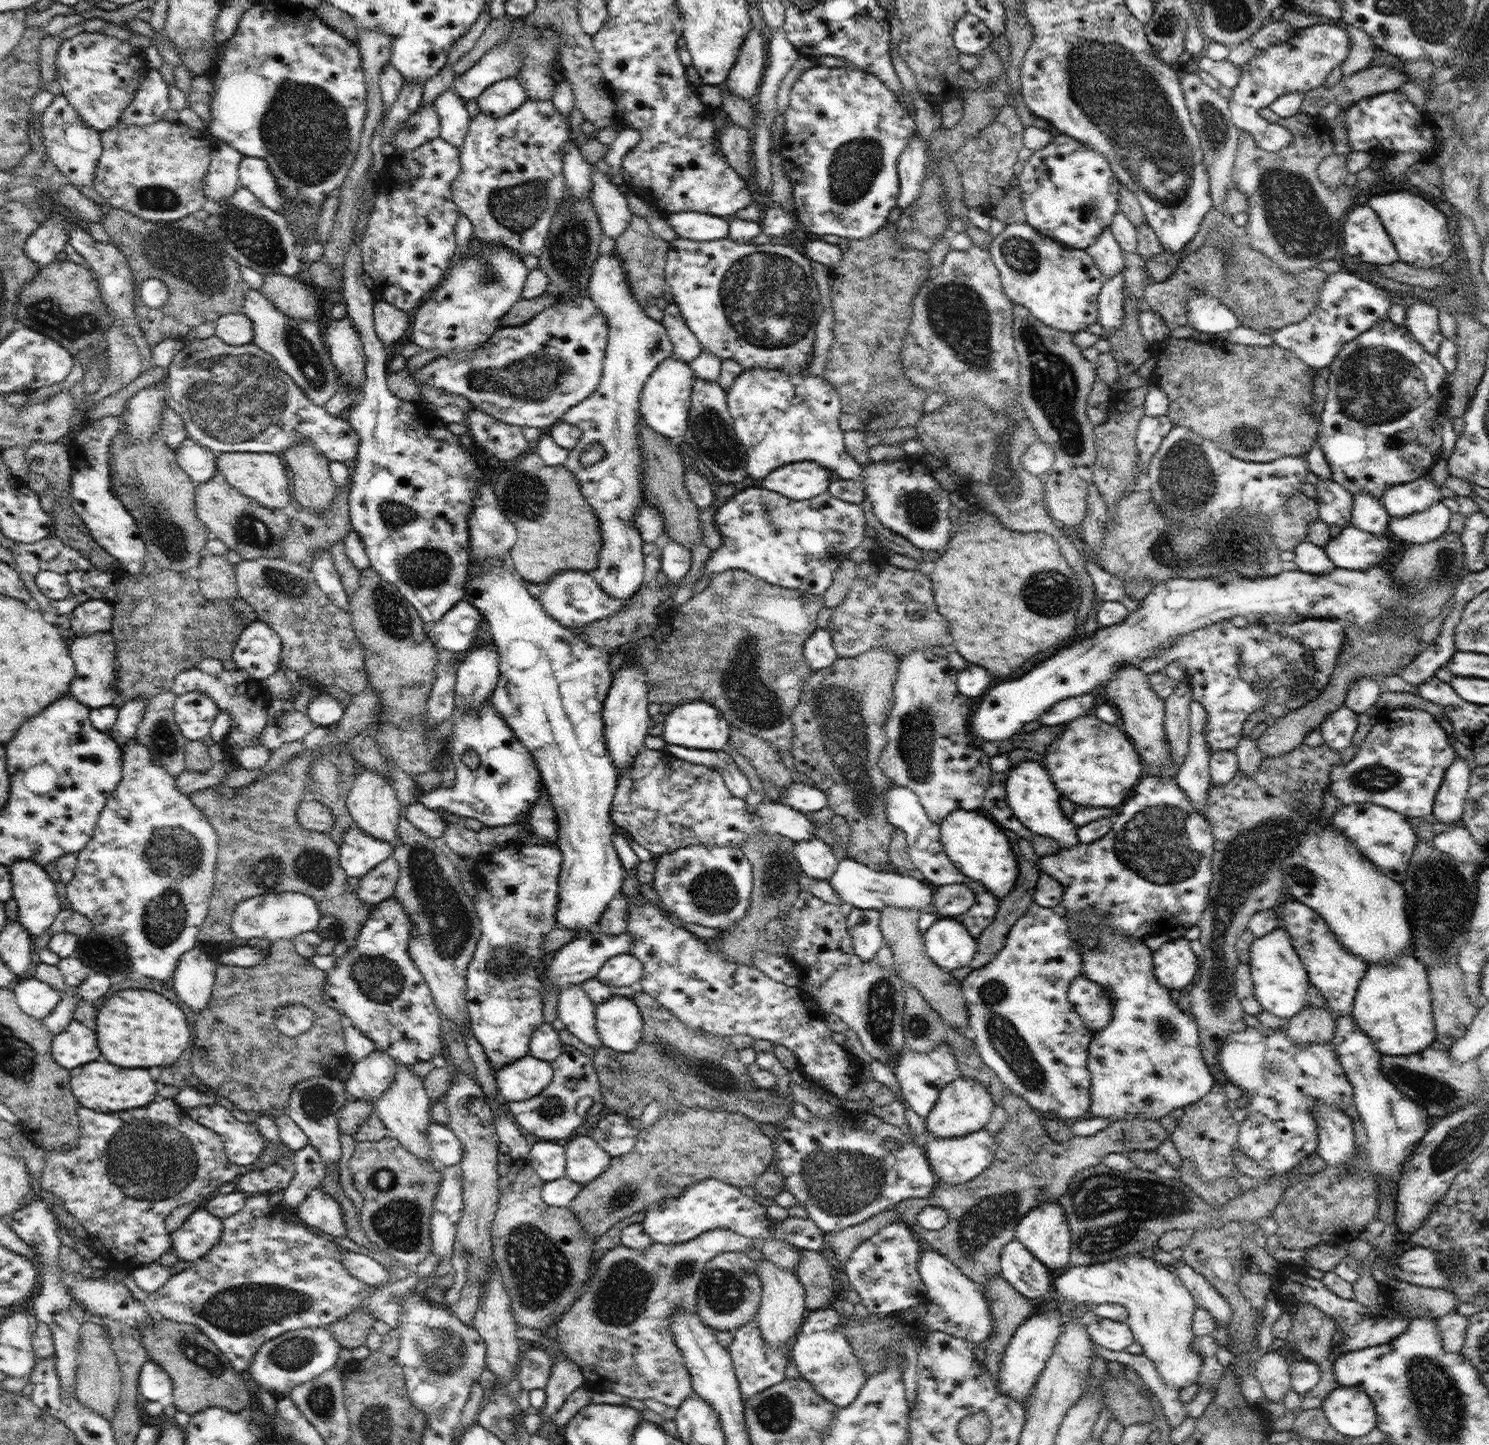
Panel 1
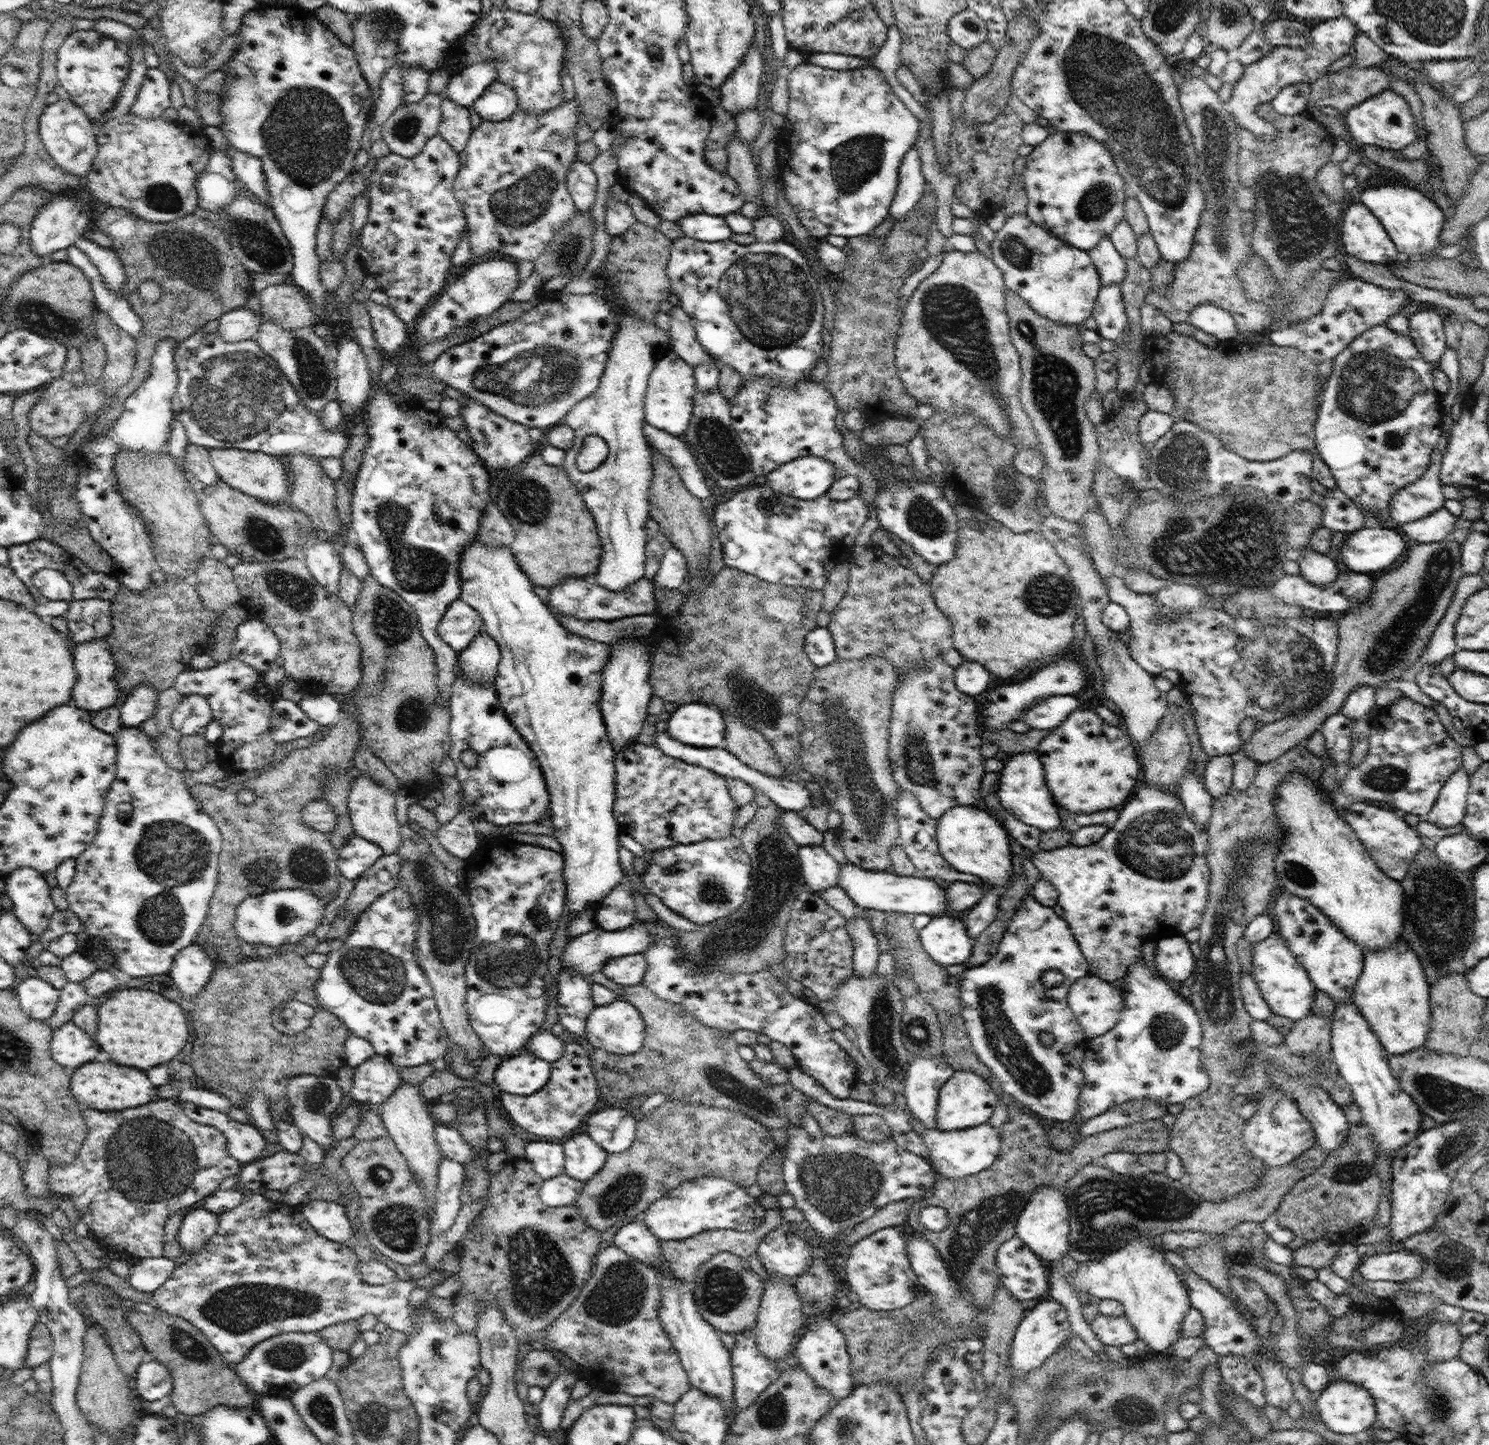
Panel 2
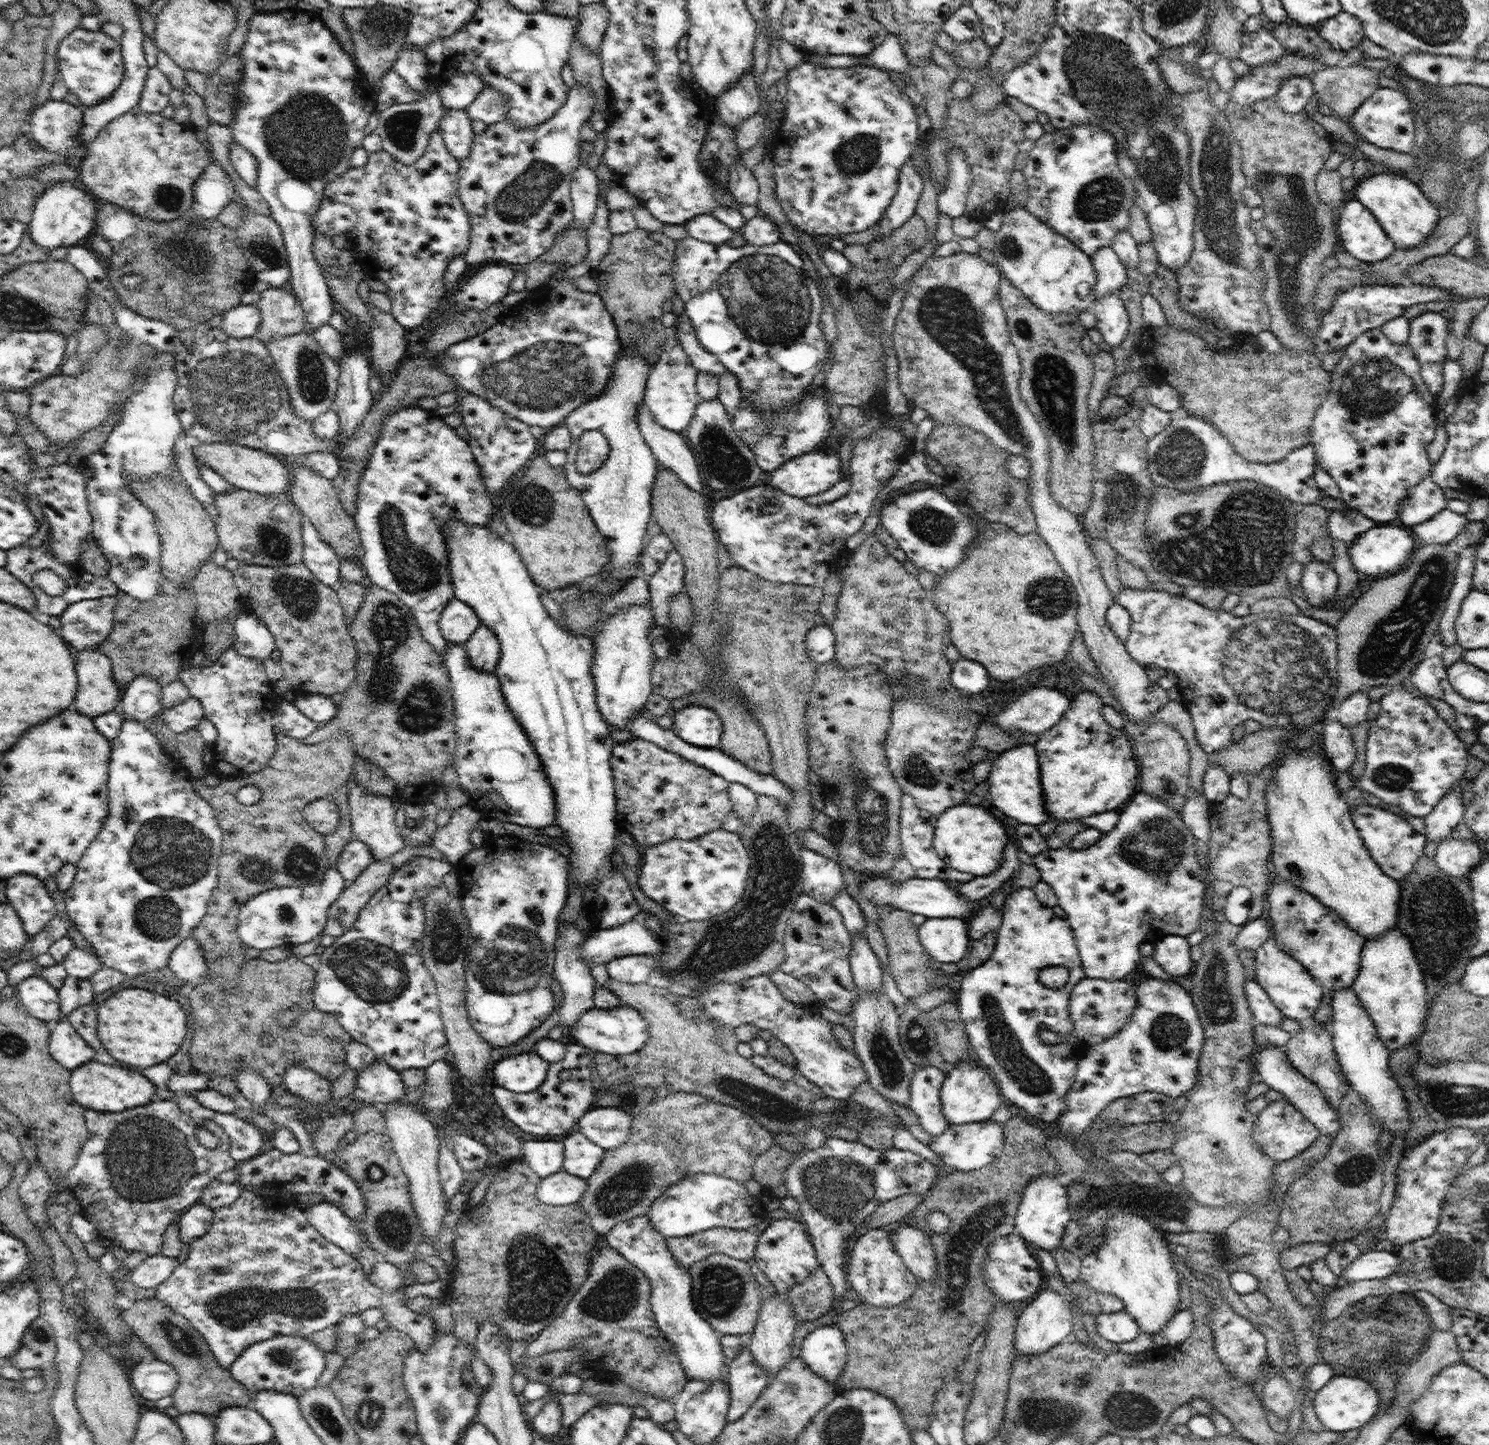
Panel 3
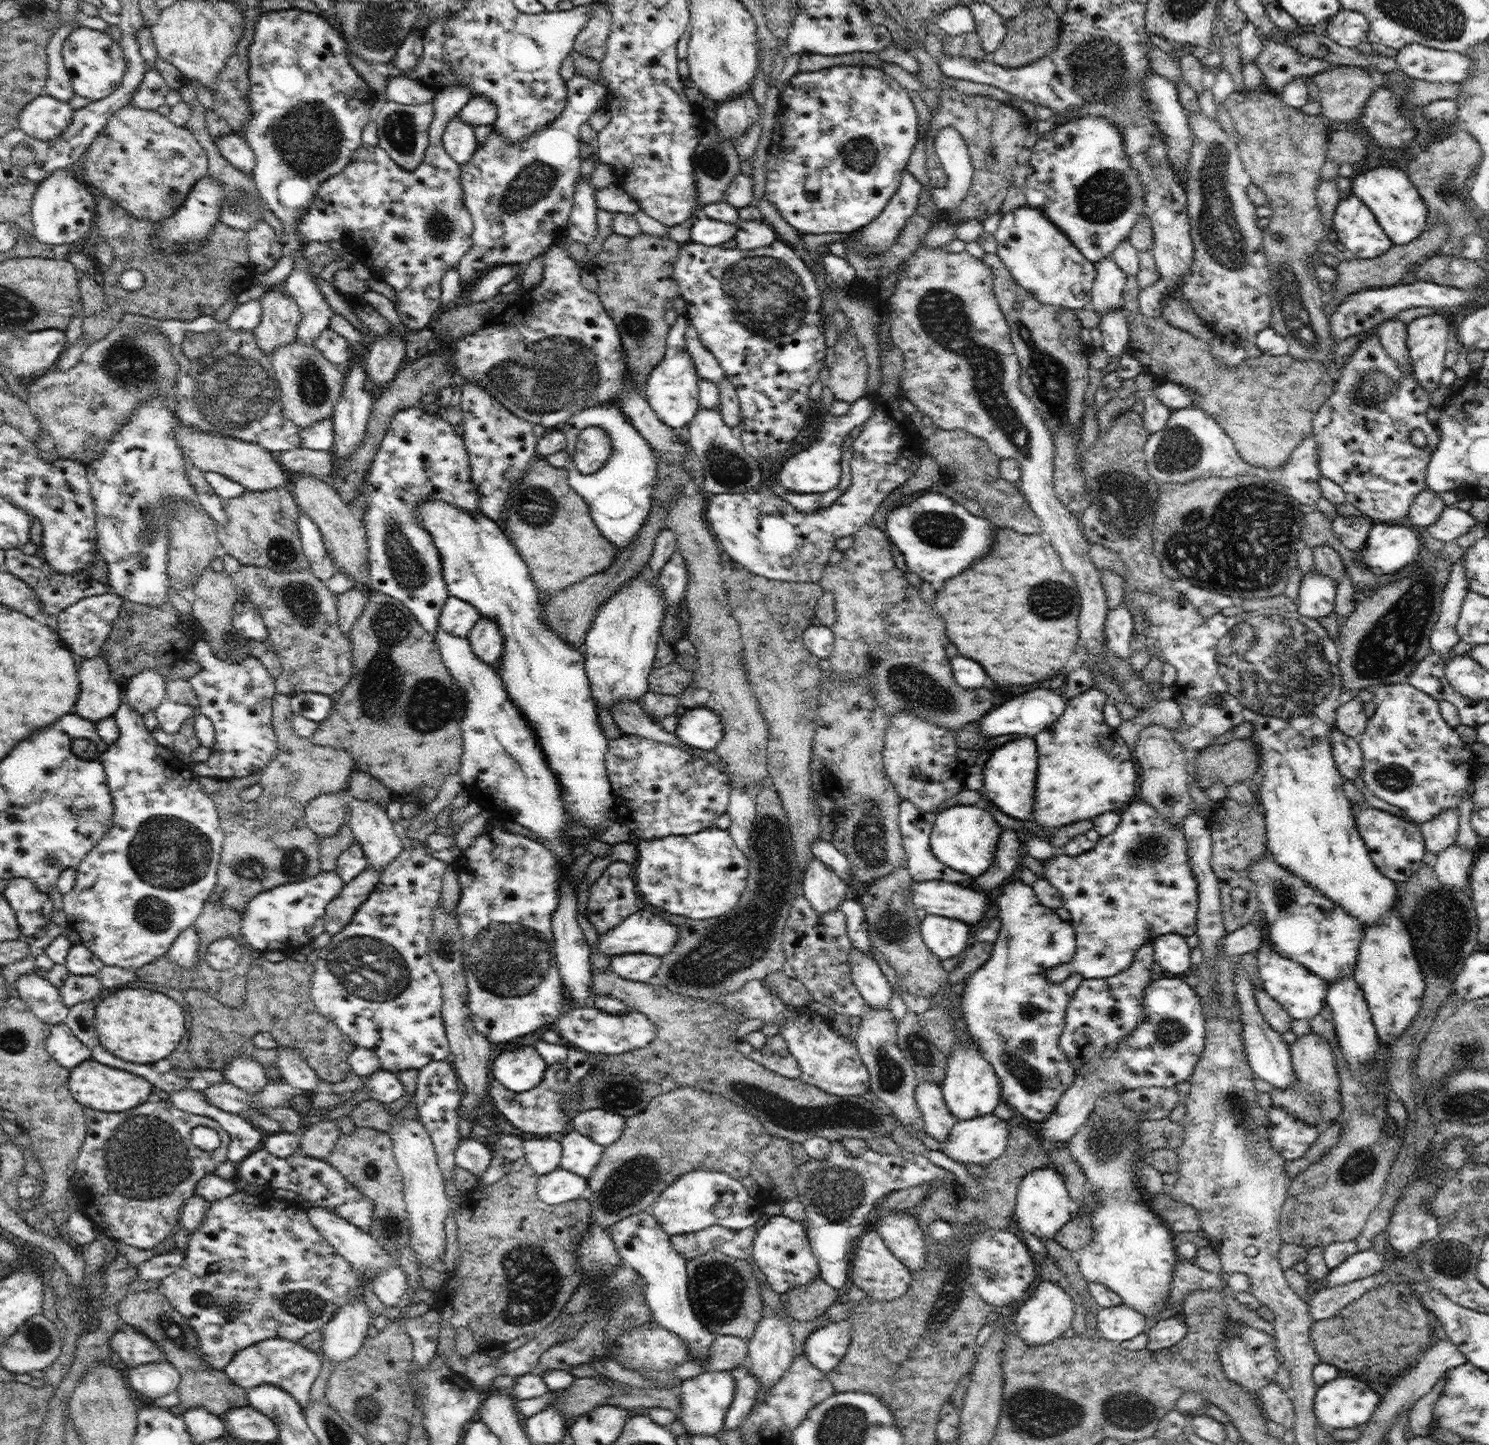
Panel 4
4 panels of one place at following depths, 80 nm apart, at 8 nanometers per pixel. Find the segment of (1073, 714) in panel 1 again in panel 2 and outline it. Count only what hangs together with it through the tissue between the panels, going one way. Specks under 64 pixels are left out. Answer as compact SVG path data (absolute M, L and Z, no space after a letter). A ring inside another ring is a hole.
M1073 695L1049 696L1026 710L1018 722L1023 722L1032 730L1051 730L1058 727L1078 707L1082 707L1082 701Z

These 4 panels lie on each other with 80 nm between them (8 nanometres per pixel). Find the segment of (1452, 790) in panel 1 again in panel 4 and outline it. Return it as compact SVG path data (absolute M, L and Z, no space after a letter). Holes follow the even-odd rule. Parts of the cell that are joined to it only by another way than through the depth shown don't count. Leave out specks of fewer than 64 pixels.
M1450 807L1439 812L1432 820L1419 825L1428 852L1438 856L1440 852L1446 851L1446 848L1455 845L1458 817L1458 808Z

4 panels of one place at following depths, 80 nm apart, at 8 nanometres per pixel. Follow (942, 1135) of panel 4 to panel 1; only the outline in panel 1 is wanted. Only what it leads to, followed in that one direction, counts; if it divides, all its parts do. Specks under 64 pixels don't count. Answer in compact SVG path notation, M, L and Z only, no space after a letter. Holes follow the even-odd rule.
M947 1042L927 1053L916 1052L905 1046L896 1057L893 1072L900 1083L899 1090L903 1099L915 1110L918 1116L924 1116L924 1118L930 1114L942 1088L963 1076L957 1058L953 1055L951 1046Z

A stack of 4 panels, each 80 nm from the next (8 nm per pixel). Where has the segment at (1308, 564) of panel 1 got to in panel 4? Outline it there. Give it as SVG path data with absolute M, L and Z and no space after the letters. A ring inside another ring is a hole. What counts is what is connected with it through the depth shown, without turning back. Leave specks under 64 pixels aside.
M1315 571L1303 574L1299 595L1295 599L1297 611L1319 622L1320 618L1334 611L1337 584L1332 577Z

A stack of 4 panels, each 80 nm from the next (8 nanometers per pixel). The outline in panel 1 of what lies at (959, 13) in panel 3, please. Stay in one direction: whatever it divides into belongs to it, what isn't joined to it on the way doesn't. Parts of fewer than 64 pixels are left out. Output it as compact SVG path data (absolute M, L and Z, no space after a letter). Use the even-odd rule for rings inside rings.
M967 12L954 27L953 39L955 40L955 47L962 54L981 54L981 52L990 46L992 46L993 36L990 30L984 25L974 13Z

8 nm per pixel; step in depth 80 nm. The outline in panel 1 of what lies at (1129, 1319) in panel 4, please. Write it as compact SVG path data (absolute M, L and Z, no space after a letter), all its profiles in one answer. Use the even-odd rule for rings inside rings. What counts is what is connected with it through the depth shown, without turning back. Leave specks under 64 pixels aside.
M1085 1312L1082 1322L1090 1339L1108 1350L1121 1351L1135 1342L1132 1330L1127 1322L1116 1322L1110 1318L1101 1318L1094 1312Z

